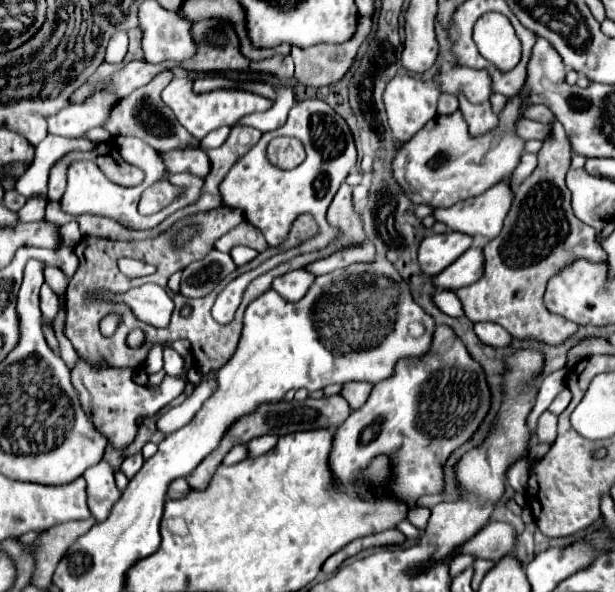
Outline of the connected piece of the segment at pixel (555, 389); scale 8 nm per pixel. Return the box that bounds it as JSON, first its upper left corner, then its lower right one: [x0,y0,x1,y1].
[528,368,566,432]

